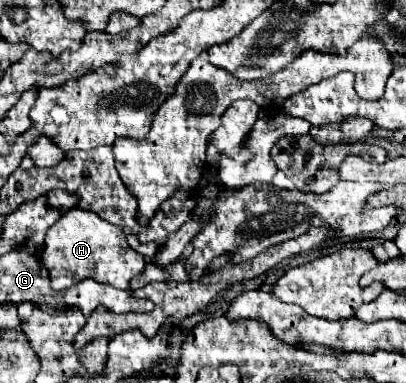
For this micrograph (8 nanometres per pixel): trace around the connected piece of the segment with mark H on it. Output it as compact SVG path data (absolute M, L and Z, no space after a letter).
M77 207L73 211L65 211L49 227L45 235L45 249L41 253L41 261L49 269L51 287L55 291L71 287L73 283L79 283L87 277L101 283L109 283L117 289L125 289L129 285L129 279L141 275L145 265L145 257L129 247L125 233L119 227L113 227L95 213Z

